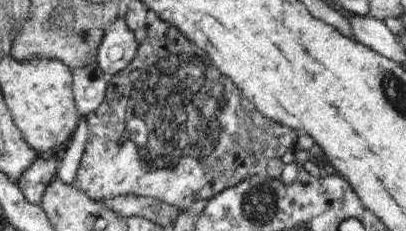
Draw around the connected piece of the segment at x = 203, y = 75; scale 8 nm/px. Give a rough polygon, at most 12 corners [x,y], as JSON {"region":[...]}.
{"region":[[164,20],[72,183],[190,209],[293,148]]}

